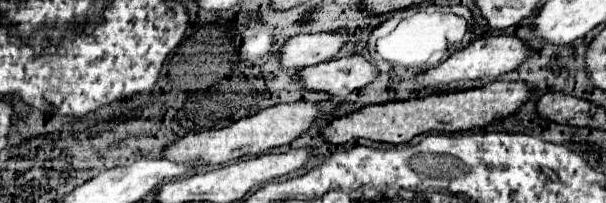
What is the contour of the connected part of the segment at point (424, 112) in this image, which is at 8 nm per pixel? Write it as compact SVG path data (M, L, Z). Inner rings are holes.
M491 82L481 88L451 92L451 94L433 94L427 98L411 98L405 102L387 102L359 108L351 114L333 118L329 124L319 128L319 134L329 144L345 144L351 138L369 138L375 142L387 144L407 144L413 136L423 132L465 132L471 128L483 128L497 118L513 114L523 102L531 96L531 88L523 82Z

